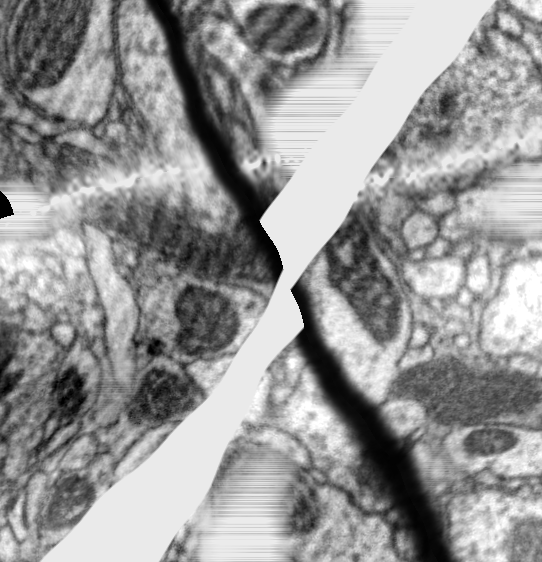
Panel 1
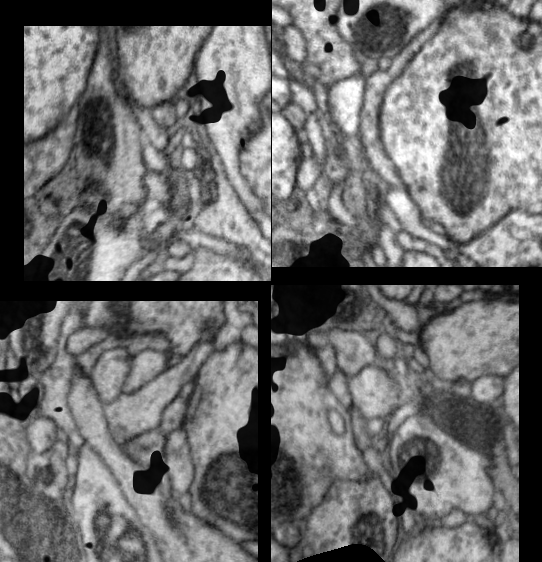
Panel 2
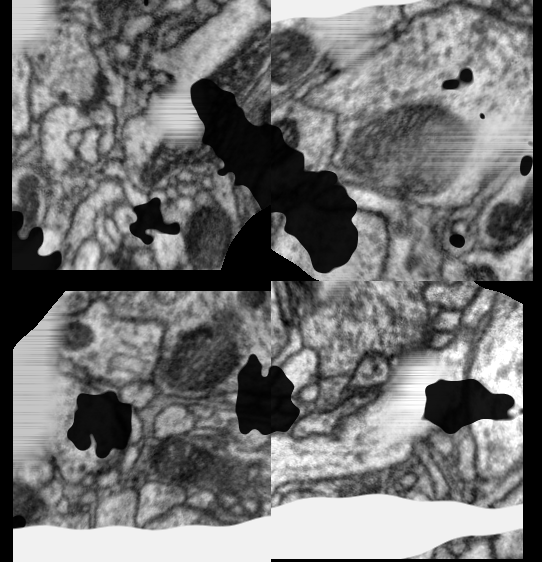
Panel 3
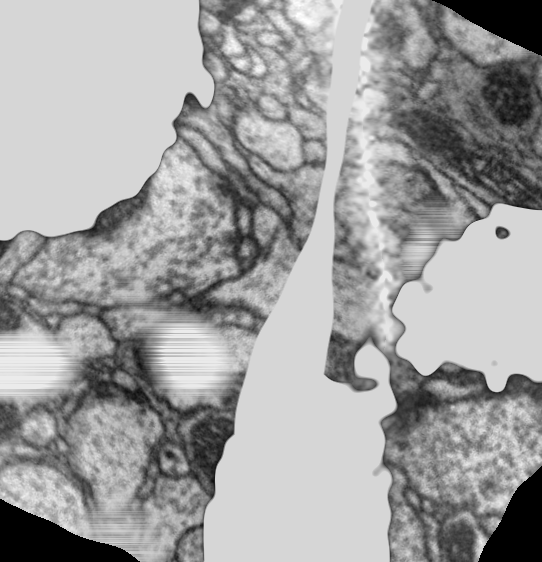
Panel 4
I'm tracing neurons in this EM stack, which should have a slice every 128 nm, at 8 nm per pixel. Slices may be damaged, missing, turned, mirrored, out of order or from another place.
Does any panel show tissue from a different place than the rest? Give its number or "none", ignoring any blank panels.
none

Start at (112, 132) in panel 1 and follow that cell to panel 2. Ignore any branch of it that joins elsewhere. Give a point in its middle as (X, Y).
(165, 114)

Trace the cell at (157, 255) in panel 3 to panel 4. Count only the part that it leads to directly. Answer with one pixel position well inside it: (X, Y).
(308, 7)

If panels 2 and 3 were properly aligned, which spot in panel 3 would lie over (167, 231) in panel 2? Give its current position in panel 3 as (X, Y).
(145, 54)

